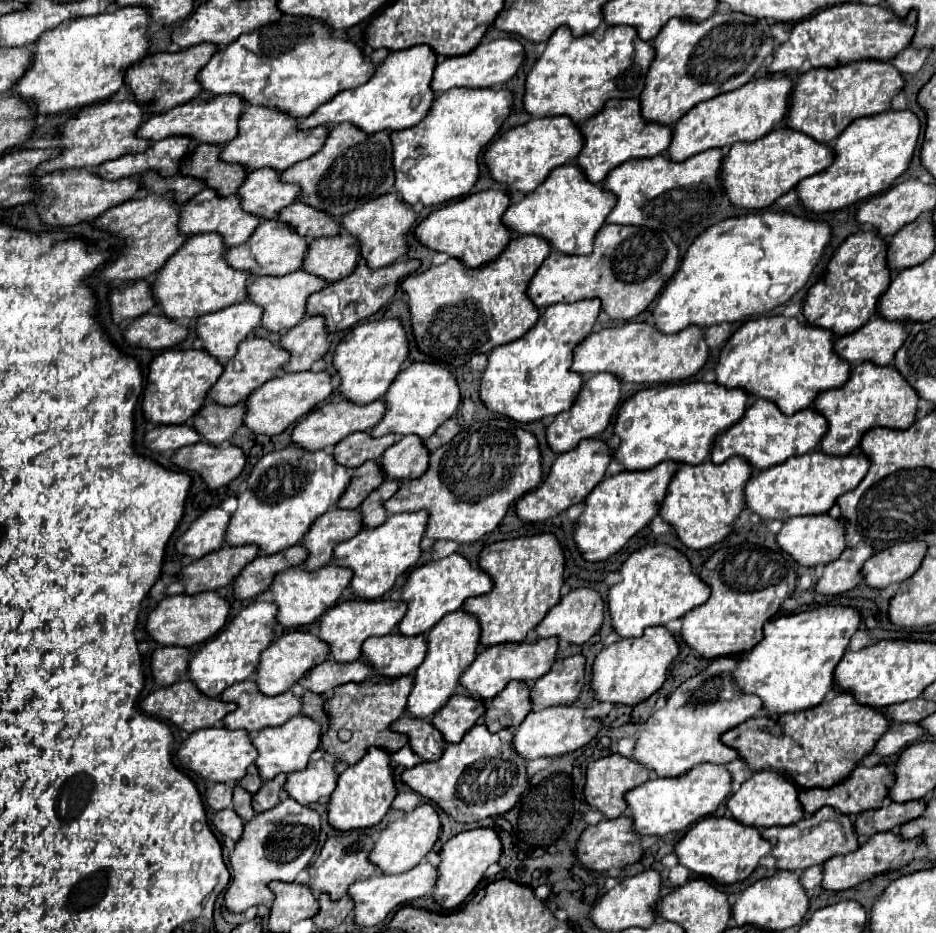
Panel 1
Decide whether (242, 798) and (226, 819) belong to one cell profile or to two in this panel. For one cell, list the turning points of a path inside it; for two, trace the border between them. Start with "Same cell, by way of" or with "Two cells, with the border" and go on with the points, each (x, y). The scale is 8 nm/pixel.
Two cells, with the border (232, 808), (238, 813), (238, 816), (241, 816), (242, 820), (245, 820), (246, 822)

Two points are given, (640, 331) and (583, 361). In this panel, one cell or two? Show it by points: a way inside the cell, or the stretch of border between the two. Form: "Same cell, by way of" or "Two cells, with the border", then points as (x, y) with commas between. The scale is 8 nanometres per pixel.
Same cell, by way of (627, 348), (613, 355), (588, 362)

